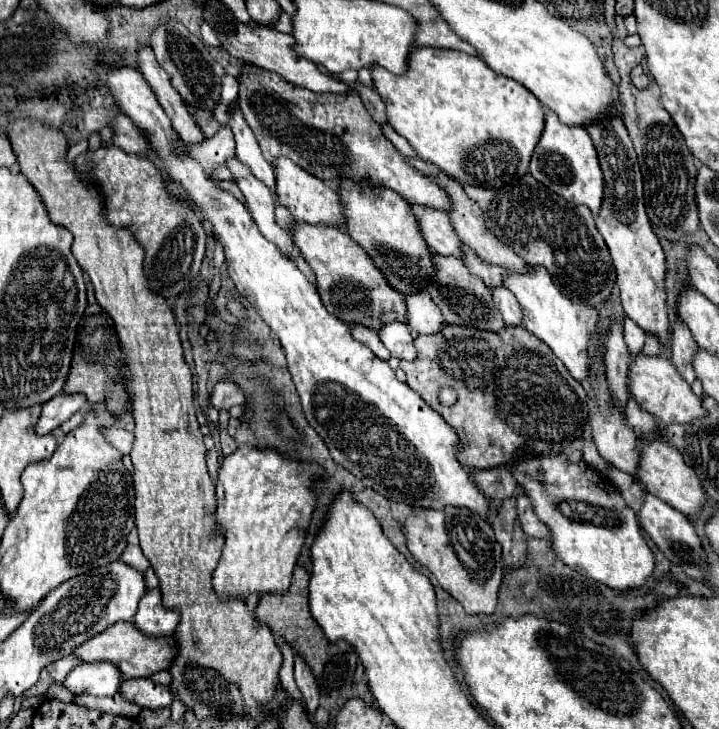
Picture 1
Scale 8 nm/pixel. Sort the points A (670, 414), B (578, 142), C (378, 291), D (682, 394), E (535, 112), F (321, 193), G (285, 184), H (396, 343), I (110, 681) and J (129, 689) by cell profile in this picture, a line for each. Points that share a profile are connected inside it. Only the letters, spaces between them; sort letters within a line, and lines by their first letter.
A D
B
C
E
F G
H
I
J

